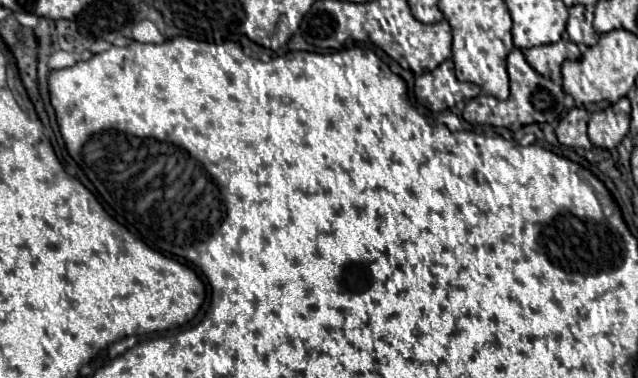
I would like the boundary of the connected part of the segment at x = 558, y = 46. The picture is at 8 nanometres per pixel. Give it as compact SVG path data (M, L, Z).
M556 41L540 47L530 47L524 51L524 57L530 67L534 67L544 77L560 81L560 65L566 59L580 59L580 49L570 41Z

